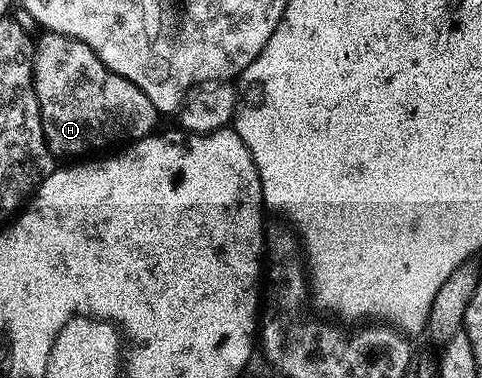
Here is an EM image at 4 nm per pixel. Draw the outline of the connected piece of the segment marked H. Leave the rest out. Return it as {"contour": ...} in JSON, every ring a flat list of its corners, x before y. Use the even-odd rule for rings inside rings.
{"contour":[[42,33,42,36,37,36,34,48,34,92,40,105,46,144,55,157,86,157,101,152,98,151,101,147,110,147,113,143,125,144,127,141,144,139,147,135,155,134,157,127,154,126,160,119,156,105,144,97,141,89,132,85,132,81,120,77,120,73,112,73,112,69,108,69,108,65,104,65,104,61,100,61,100,57,96,57,88,45,84,45,84,41,67,35]]}

